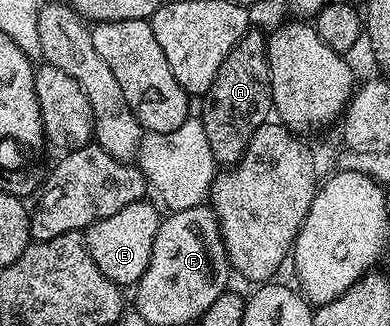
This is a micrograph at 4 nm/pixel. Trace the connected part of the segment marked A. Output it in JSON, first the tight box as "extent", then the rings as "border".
{"extent":[199,29,273,169],"border":[[[250,29],[237,42],[235,49],[227,53],[223,65],[219,65],[219,73],[215,73],[211,89],[203,96],[202,103],[205,104],[201,107],[199,118],[203,133],[211,145],[213,162],[222,168],[232,169],[245,156],[251,137],[255,137],[255,129],[270,122],[273,111],[267,35],[264,30]]]}

